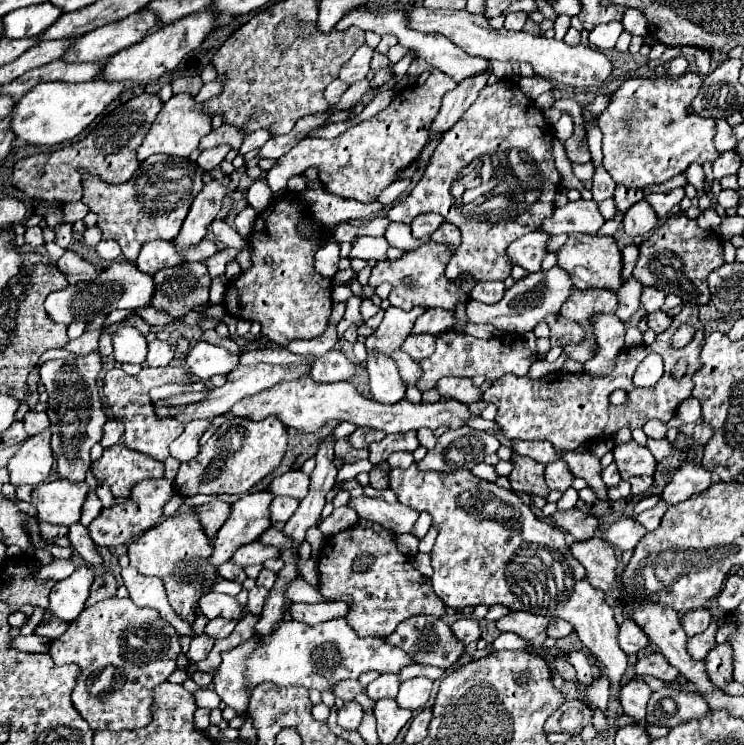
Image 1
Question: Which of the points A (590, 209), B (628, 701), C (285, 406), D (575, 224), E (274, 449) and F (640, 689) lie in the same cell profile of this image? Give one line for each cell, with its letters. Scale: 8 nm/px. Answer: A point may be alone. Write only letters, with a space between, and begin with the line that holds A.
A D
B F
C
E

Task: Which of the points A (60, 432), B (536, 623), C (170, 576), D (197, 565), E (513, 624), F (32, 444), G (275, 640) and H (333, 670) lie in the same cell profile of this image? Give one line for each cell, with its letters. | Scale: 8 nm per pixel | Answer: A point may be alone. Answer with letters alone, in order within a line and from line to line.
A
B E
C D
F
G H

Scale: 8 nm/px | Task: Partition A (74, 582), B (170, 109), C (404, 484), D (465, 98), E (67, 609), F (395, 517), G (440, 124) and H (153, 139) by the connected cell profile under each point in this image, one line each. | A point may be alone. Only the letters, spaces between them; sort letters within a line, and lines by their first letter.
A E
B H
C
D G
F

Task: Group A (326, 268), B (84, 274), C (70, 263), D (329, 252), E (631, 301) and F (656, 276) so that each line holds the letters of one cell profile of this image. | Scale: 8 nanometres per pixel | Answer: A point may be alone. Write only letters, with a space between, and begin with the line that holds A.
A D
B C
E
F

